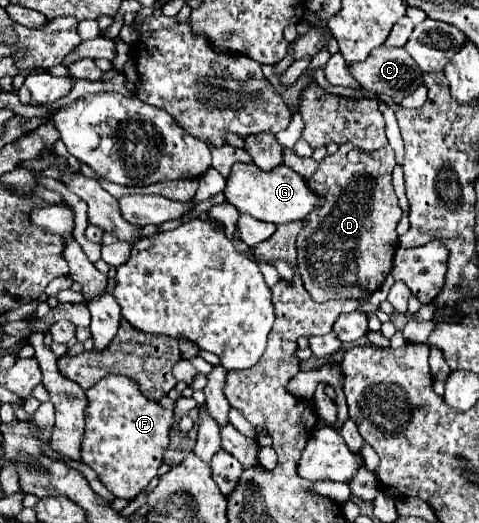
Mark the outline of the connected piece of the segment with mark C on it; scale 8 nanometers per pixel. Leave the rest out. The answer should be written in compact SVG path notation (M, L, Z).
M380 45L378 49L374 49L374 53L370 53L370 57L362 63L352 63L350 67L352 77L370 93L376 95L388 95L392 101L400 101L404 97L408 97L410 93L414 93L420 85L422 85L422 71L418 69L418 65L414 63L414 59L402 49L402 47L394 47L388 49L384 45Z

